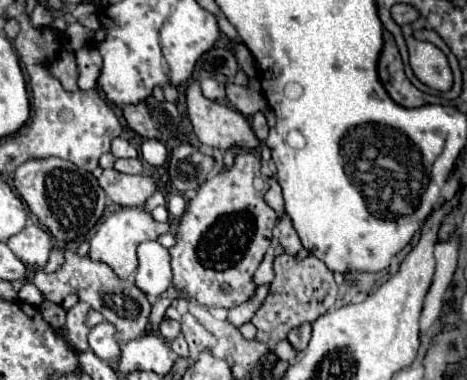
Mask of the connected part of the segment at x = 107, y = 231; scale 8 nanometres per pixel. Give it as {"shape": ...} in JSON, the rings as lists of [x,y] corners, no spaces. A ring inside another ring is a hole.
{"shape":[[[130,207],[130,209],[120,209],[110,213],[104,223],[100,225],[100,229],[96,231],[96,235],[90,239],[90,255],[92,259],[100,259],[104,263],[108,263],[116,275],[120,275],[122,279],[128,279],[134,269],[138,267],[138,257],[136,257],[136,247],[142,241],[148,239],[158,239],[160,235],[168,233],[170,225],[168,223],[158,223],[152,219],[152,215],[144,209],[144,207]]]}

